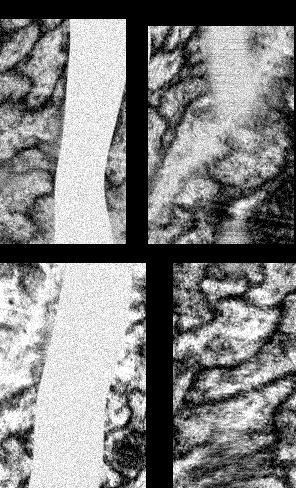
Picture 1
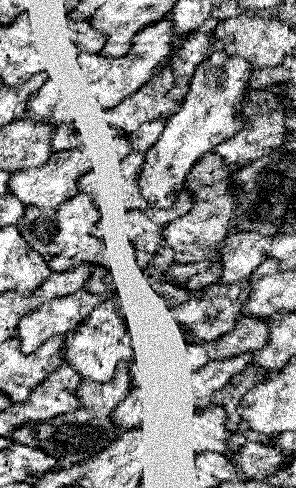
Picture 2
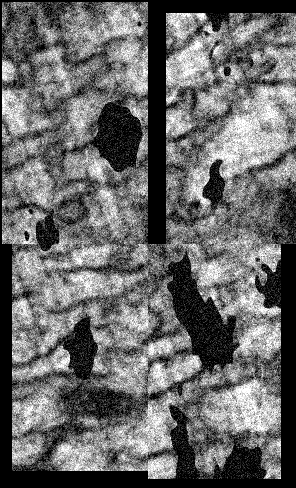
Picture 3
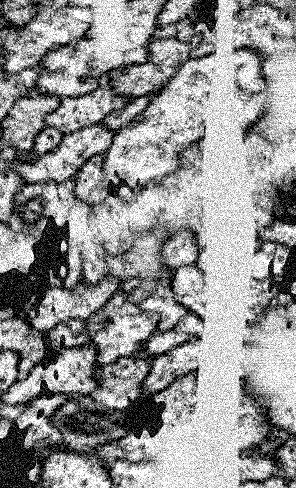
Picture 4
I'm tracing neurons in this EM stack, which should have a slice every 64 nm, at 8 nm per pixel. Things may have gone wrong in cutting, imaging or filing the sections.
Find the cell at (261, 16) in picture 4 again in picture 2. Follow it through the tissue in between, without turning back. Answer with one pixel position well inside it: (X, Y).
(260, 42)

